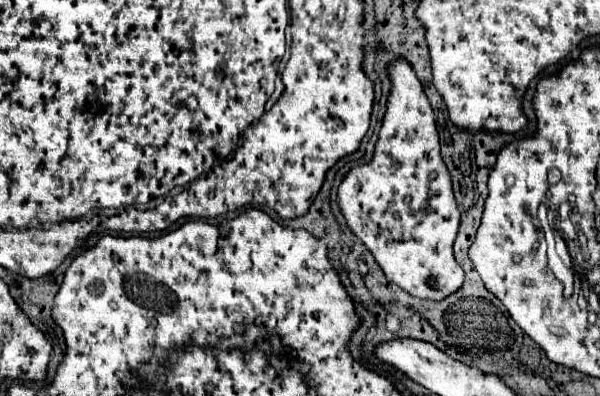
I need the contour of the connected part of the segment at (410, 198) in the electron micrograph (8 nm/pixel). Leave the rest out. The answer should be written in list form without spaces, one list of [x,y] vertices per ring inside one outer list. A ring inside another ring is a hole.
[[[396,58],[388,72],[390,96],[374,156],[368,164],[356,166],[344,176],[338,188],[338,206],[348,228],[372,252],[390,282],[416,298],[442,300],[464,282],[464,270],[452,254],[460,210],[452,194],[448,168],[440,156],[434,112],[420,80],[402,58]]]

